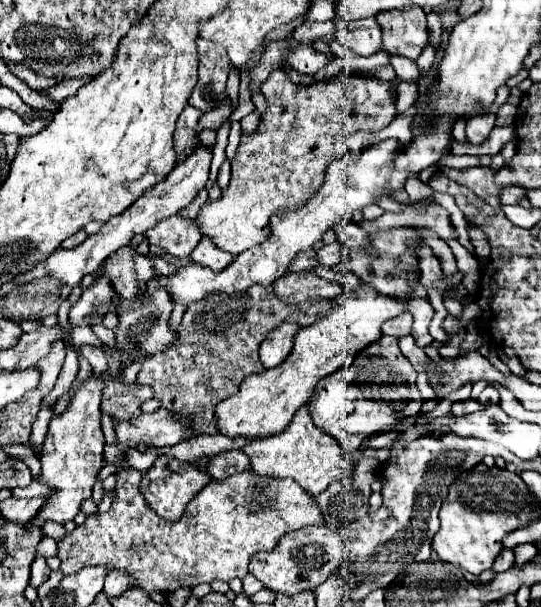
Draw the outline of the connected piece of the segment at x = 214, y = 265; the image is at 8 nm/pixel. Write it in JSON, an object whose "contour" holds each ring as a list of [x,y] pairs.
{"contour":[[[202,239],[196,245],[196,249],[190,253],[190,257],[194,259],[194,263],[206,265],[212,271],[222,271],[222,269],[226,269],[234,261],[234,257],[230,253],[214,247],[214,243],[210,243],[208,239]]]}

